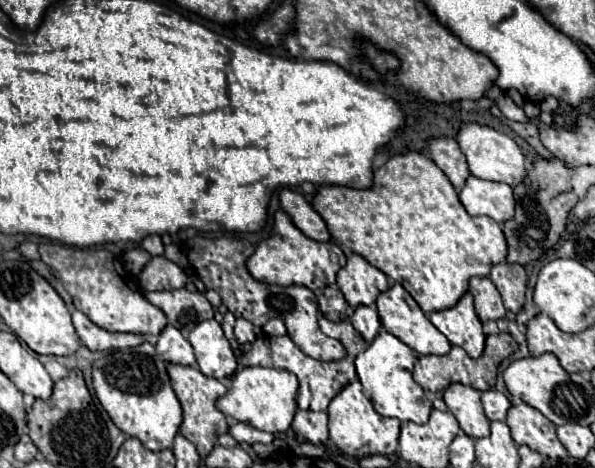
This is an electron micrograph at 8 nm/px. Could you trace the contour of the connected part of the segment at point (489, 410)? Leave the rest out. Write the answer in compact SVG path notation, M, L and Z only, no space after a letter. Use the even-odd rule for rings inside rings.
M497 389L483 391L481 393L481 403L483 403L483 409L485 409L485 417L489 421L505 421L507 411L511 407L509 399L503 393L499 393Z

